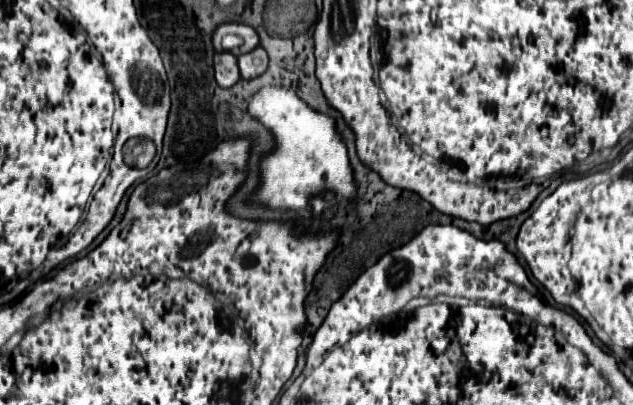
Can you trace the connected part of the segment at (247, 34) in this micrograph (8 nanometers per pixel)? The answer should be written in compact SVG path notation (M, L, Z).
M221 24L213 34L213 46L215 46L217 52L223 50L221 48L221 38L227 36L227 34L237 34L237 36L241 36L245 40L243 46L239 48L241 54L247 54L247 52L251 52L253 48L259 46L259 36L251 26L245 26L245 24Z

